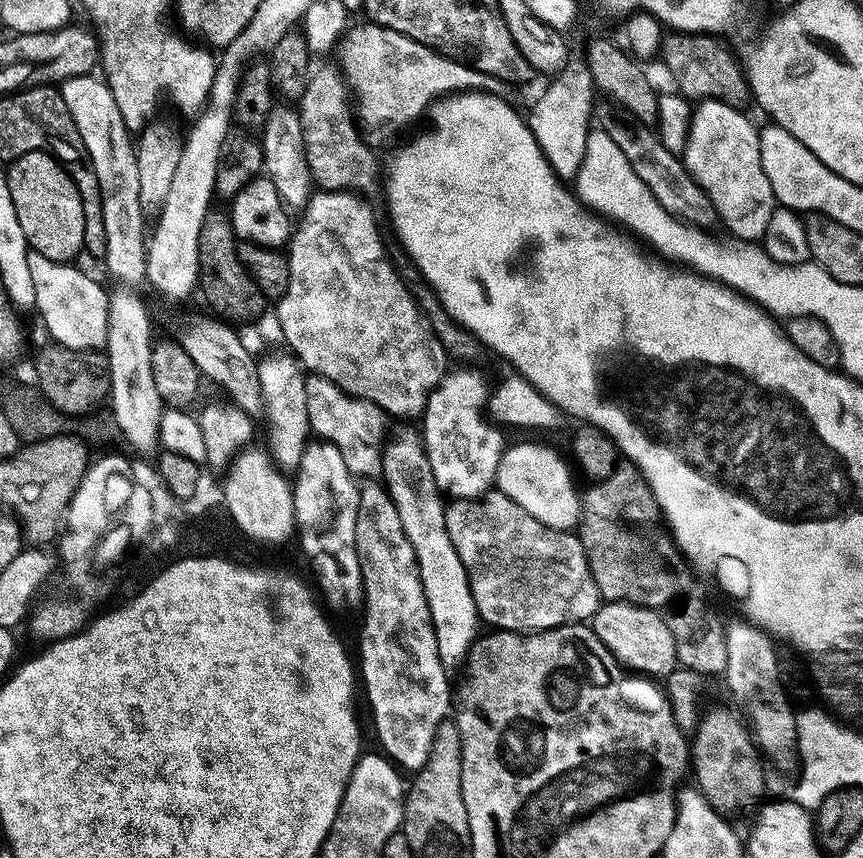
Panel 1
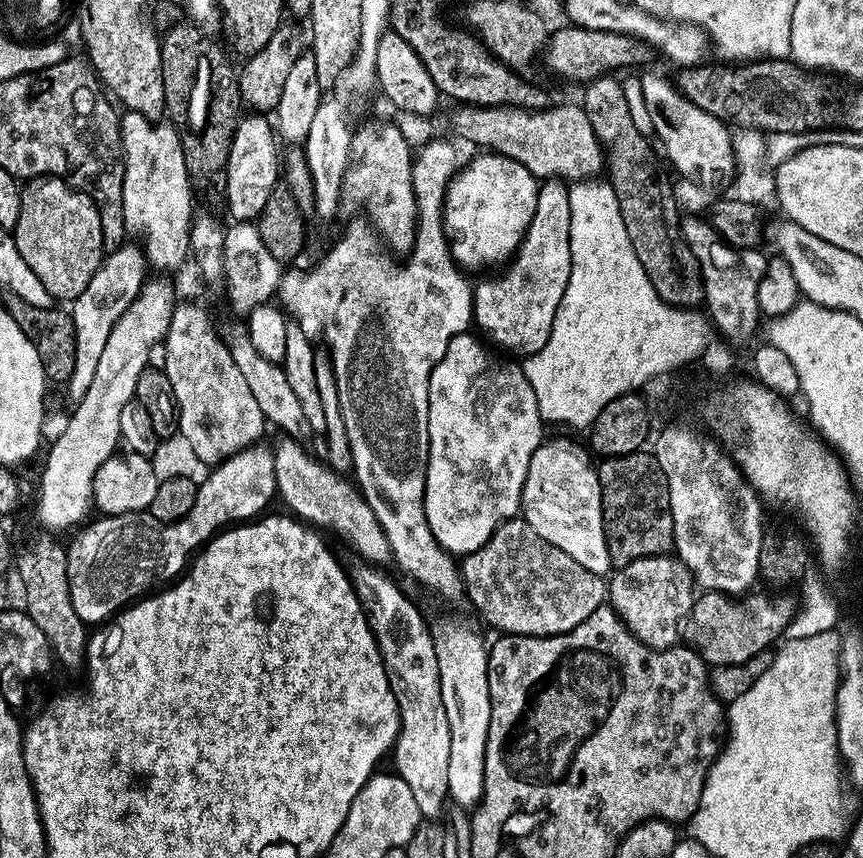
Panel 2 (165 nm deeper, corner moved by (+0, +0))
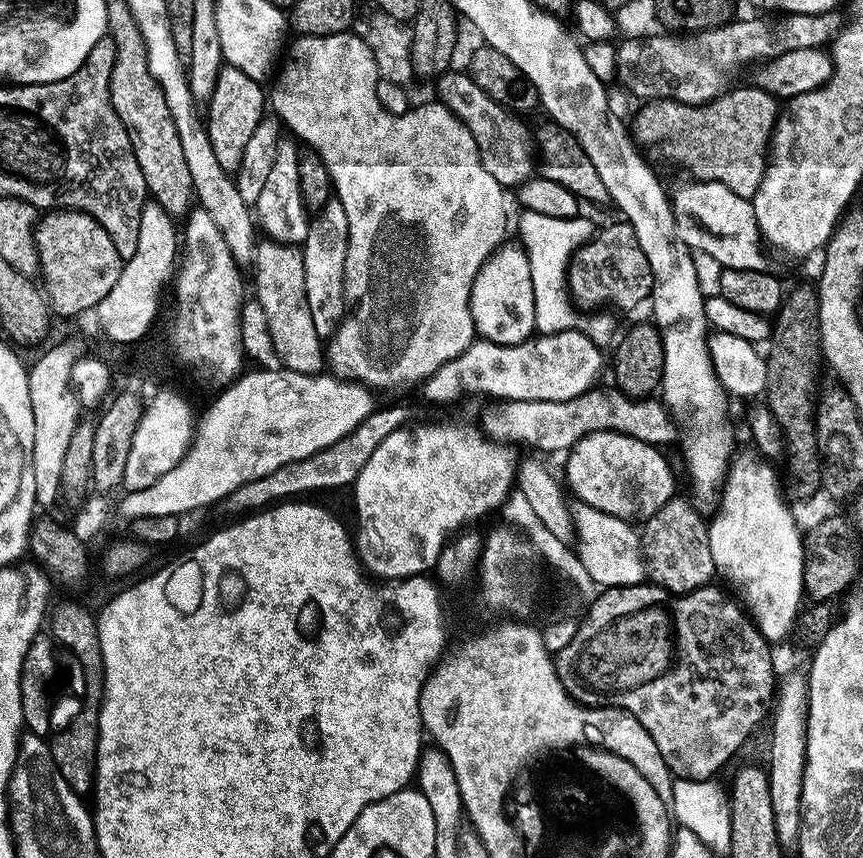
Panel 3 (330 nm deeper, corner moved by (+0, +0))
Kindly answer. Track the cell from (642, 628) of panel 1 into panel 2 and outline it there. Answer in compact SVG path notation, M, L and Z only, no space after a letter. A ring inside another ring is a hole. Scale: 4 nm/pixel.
M675 555L642 558L611 577L608 600L622 622L648 648L664 652L681 643L682 629L698 599L691 570Z

